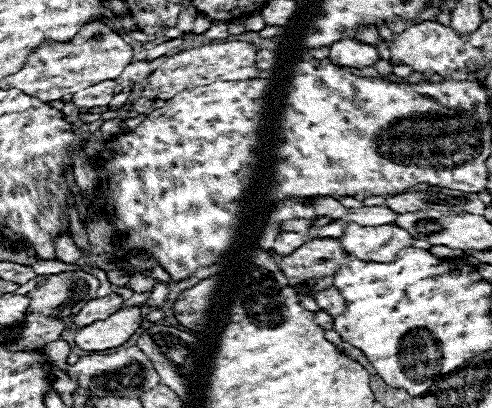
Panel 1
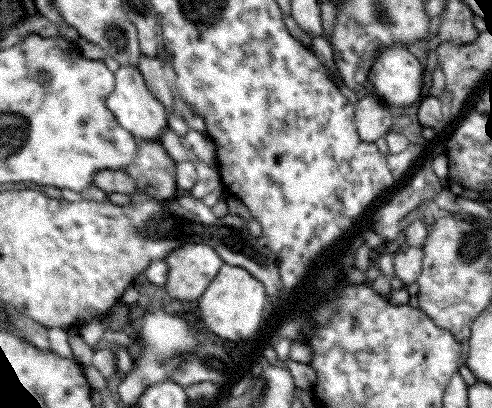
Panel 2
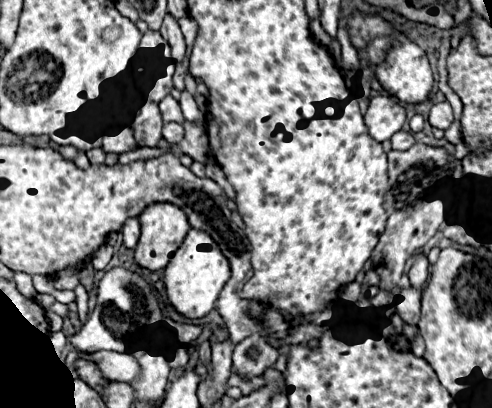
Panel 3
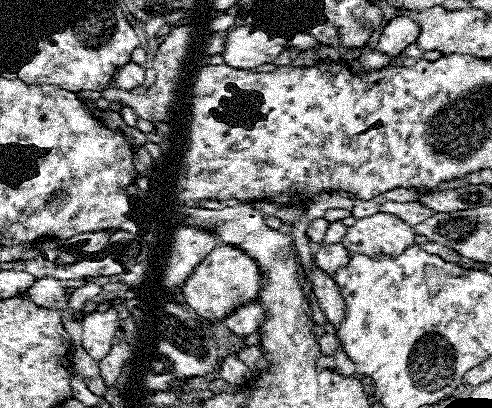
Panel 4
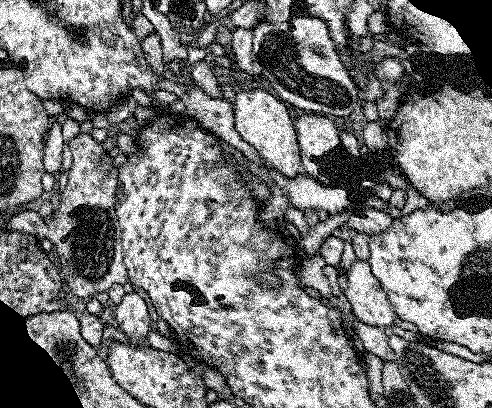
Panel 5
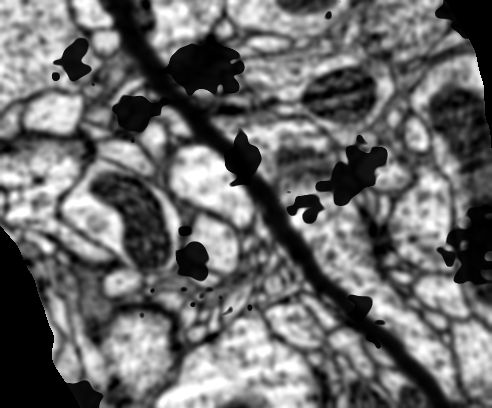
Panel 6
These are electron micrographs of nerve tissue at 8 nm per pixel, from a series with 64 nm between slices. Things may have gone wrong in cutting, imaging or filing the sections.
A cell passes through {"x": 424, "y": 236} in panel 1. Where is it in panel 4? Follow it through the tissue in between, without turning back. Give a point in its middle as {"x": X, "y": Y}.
{"x": 488, "y": 236}

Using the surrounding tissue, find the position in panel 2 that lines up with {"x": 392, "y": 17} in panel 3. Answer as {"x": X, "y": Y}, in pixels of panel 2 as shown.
{"x": 372, "y": 11}

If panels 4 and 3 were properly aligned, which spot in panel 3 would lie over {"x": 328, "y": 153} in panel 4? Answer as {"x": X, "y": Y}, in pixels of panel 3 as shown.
{"x": 258, "y": 91}

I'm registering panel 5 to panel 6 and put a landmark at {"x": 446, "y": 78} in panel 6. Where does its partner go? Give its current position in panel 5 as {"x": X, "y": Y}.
{"x": 48, "y": 336}

